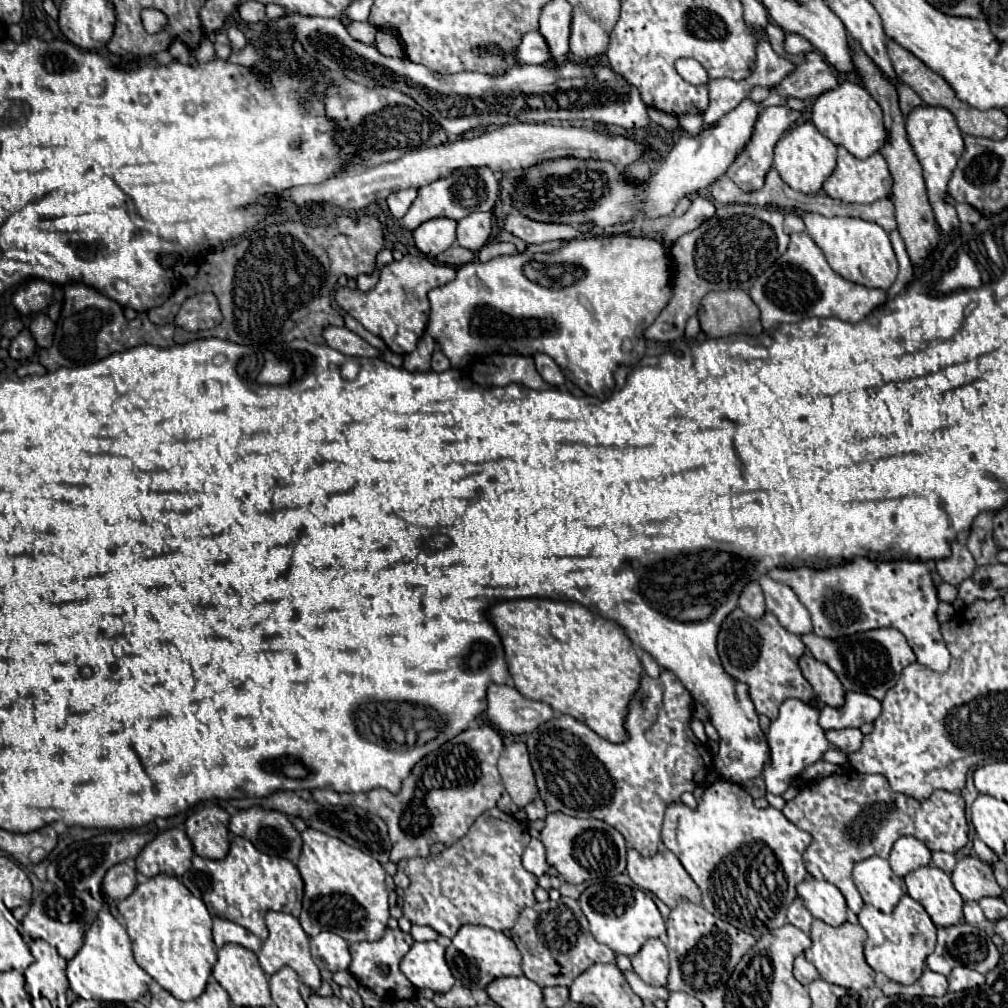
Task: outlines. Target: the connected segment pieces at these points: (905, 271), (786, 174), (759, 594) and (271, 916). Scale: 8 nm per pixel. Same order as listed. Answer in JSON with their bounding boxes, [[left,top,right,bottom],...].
[[887,230,913,298],[775,122,837,194],[739,582,767,618],[258,912,321,990]]

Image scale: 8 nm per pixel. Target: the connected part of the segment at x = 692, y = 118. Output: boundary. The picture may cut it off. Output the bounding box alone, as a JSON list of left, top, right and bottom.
[677,114,703,136]

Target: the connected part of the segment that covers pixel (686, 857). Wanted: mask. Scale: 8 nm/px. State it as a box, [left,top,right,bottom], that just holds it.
[663,780,811,938]

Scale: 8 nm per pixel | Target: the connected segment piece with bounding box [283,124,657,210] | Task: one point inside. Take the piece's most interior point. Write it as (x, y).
(511, 148)

